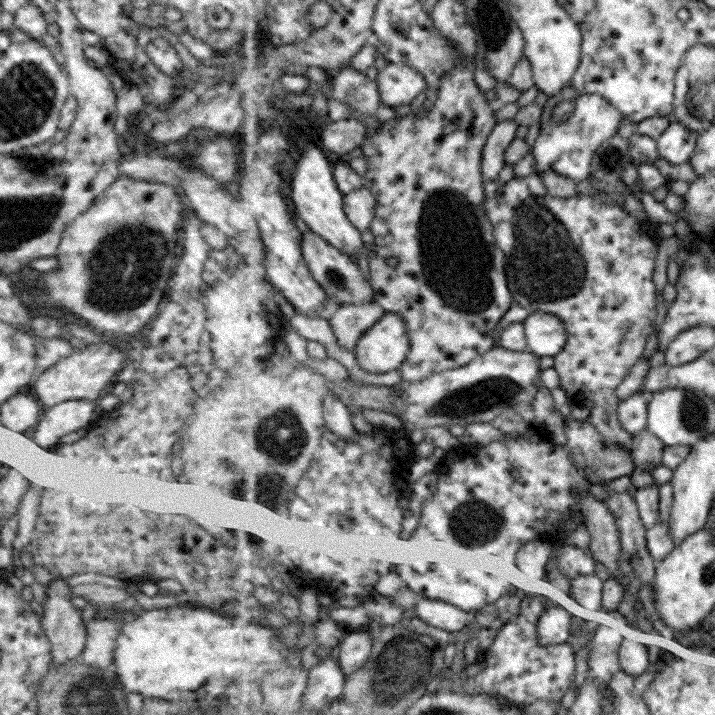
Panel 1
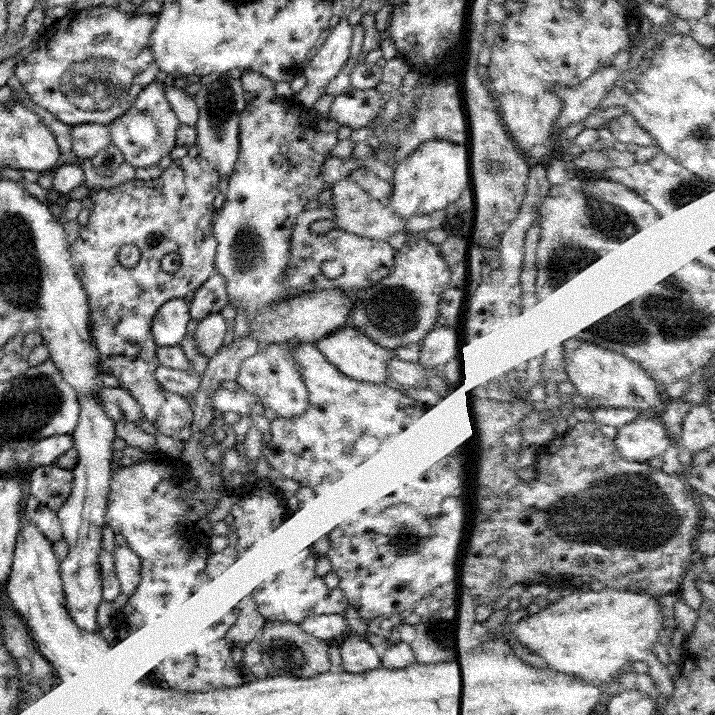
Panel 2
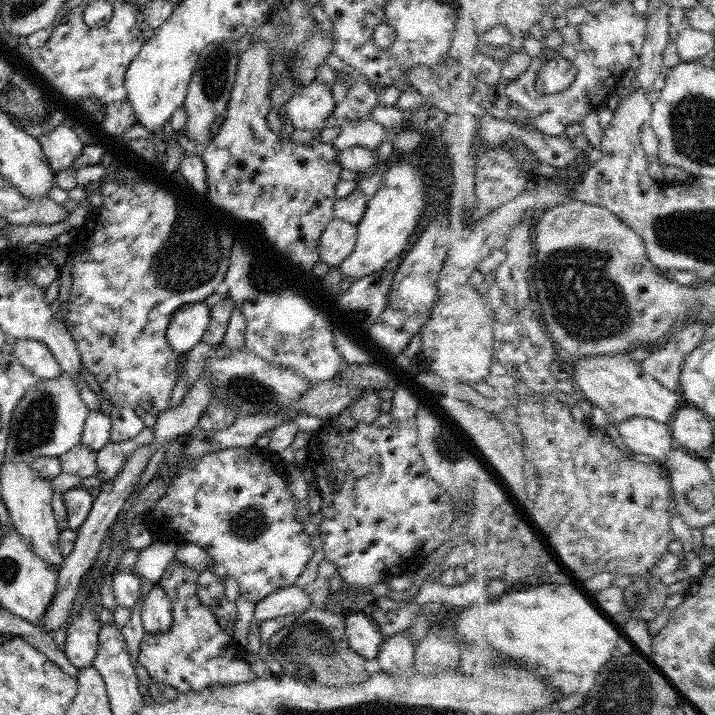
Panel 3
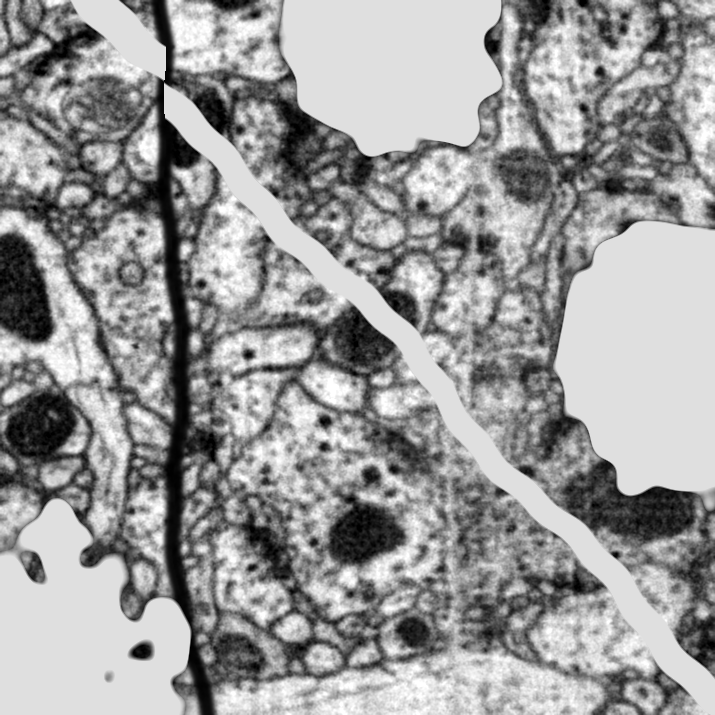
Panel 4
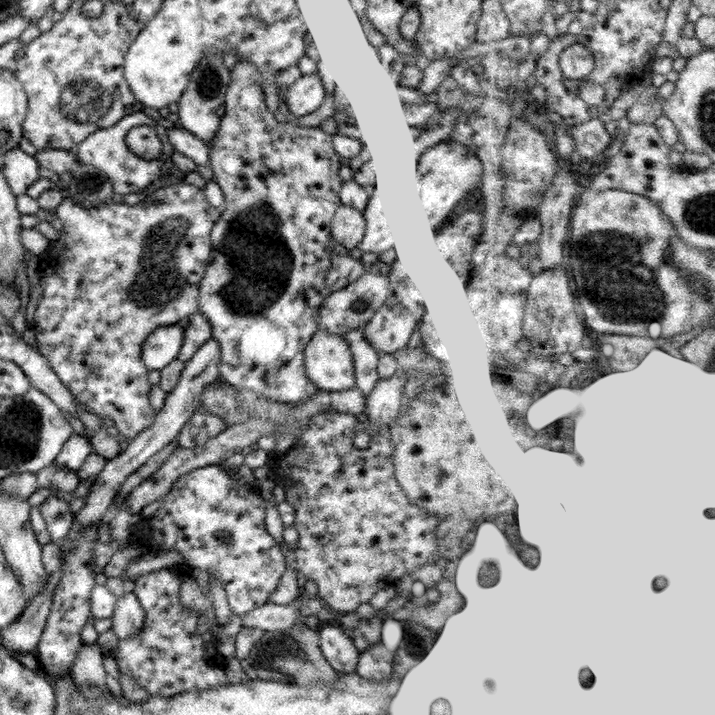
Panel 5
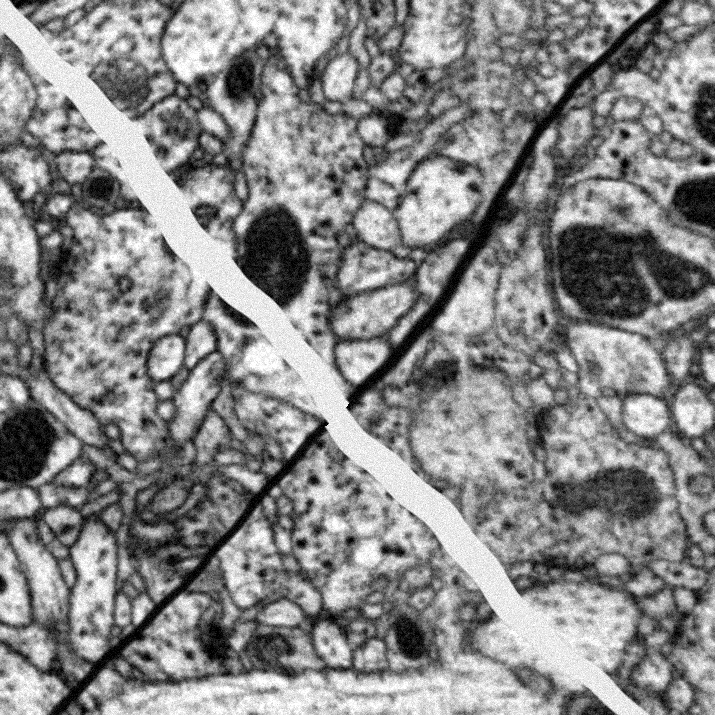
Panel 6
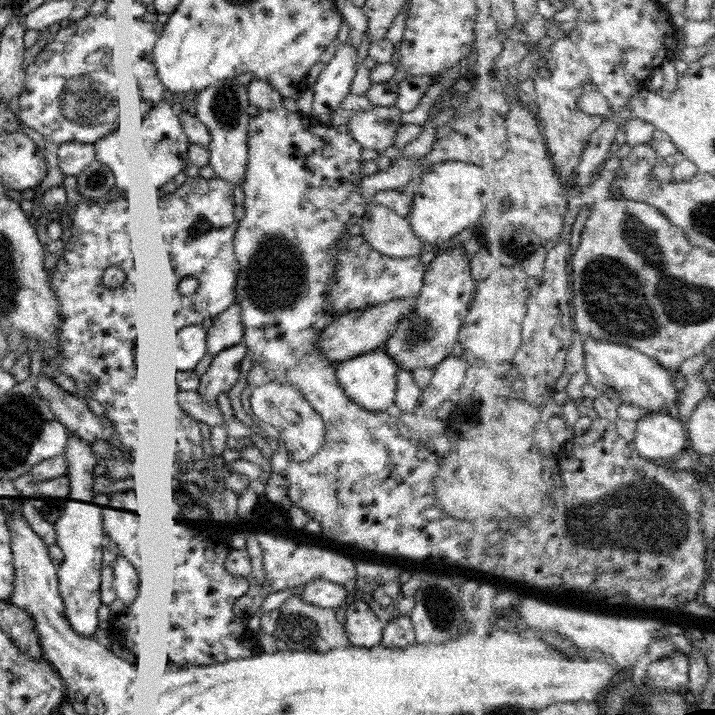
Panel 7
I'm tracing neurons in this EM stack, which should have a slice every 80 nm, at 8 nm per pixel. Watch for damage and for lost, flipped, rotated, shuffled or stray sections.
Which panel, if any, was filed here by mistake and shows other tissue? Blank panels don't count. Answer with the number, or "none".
none

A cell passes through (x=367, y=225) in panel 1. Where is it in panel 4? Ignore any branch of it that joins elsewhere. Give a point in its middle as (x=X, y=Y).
(x=380, y=230)

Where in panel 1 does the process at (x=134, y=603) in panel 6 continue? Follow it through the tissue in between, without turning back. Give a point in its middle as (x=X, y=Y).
(x=555, y=628)

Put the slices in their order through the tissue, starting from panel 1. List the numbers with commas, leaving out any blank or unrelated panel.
1, 3, 5, 6, 7, 2, 4

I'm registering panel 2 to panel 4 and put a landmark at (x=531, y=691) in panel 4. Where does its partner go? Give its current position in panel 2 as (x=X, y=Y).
(x=537, y=688)

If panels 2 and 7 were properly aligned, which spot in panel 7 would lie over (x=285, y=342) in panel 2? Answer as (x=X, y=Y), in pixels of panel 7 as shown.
(x=305, y=374)

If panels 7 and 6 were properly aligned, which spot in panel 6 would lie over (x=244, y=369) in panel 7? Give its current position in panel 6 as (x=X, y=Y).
(x=224, y=374)

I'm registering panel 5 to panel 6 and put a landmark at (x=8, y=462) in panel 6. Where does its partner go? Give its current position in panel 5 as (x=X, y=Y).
(x=4, y=449)

